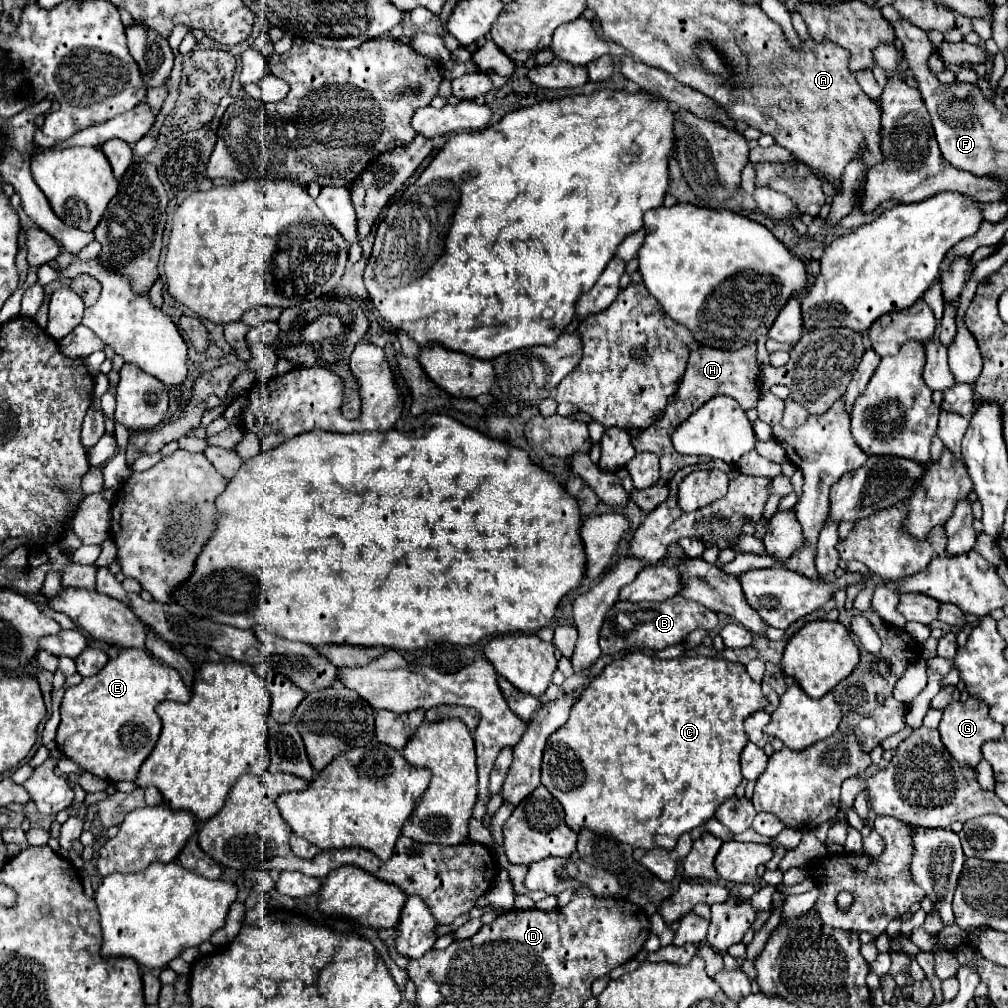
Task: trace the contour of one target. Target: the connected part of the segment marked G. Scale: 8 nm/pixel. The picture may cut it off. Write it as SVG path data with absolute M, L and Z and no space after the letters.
M968 698L966 702L952 702L952 704L948 704L948 708L944 710L944 716L940 720L938 730L940 730L942 742L944 742L946 750L952 754L952 758L956 758L956 762L960 766L976 768L980 764L980 760L982 760L980 746L984 742L988 742L988 740L1000 740L1004 726L990 718L988 708L984 708L984 704L980 704L980 700Z

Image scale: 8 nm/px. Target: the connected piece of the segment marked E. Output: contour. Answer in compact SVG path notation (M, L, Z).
M140 650L120 652L96 676L82 678L80 684L64 692L56 744L80 768L106 782L136 780L142 762L160 736L162 720L154 708L164 700L190 700L180 674L166 664L148 660Z

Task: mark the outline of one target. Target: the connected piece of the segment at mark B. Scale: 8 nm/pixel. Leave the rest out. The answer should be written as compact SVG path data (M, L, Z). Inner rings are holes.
M672 596L664 602L646 602L646 604L632 604L632 602L618 602L608 612L608 618L600 630L600 648L604 654L614 654L624 648L652 648L652 650L664 650L668 646L682 644L686 636L692 630L704 628L712 630L718 624L716 612L704 608L698 602L686 600L682 596ZM618 614L634 614L634 626L630 630L622 630L618 624Z

